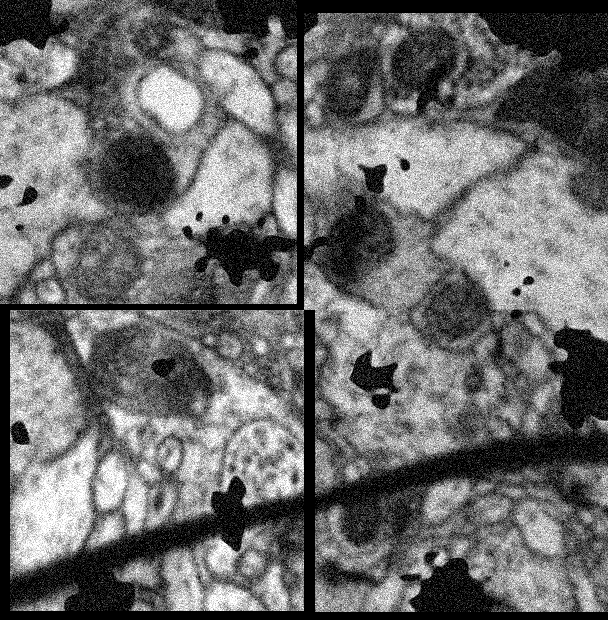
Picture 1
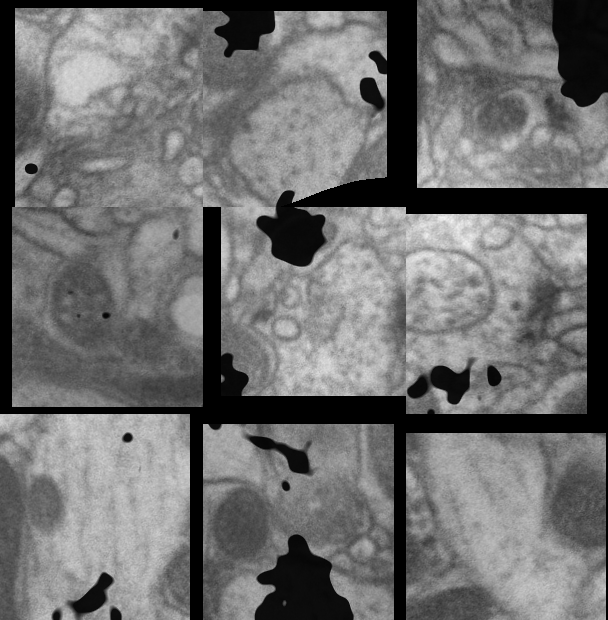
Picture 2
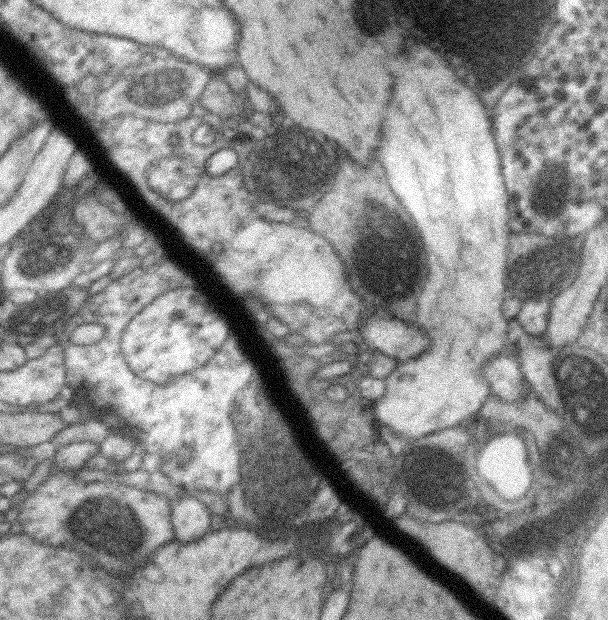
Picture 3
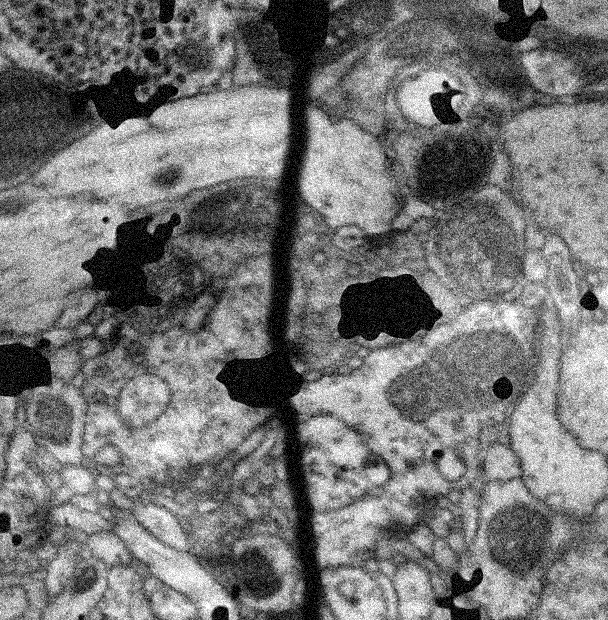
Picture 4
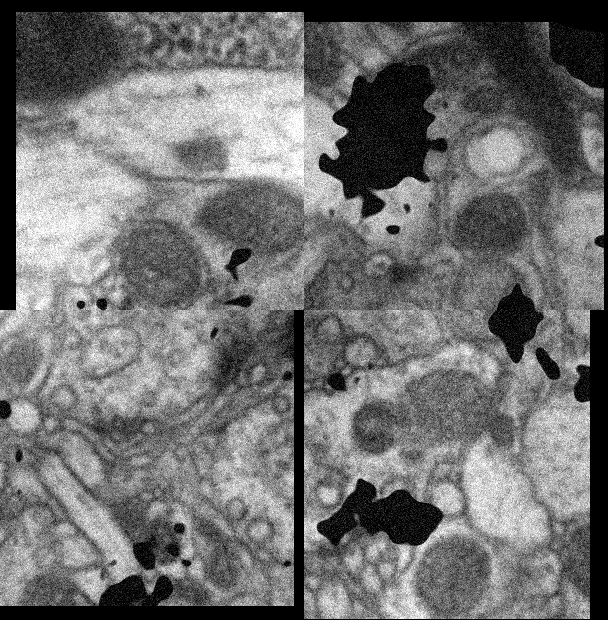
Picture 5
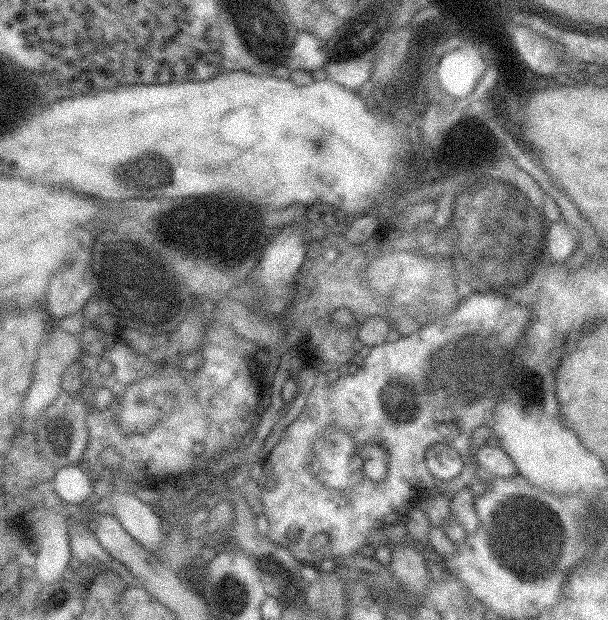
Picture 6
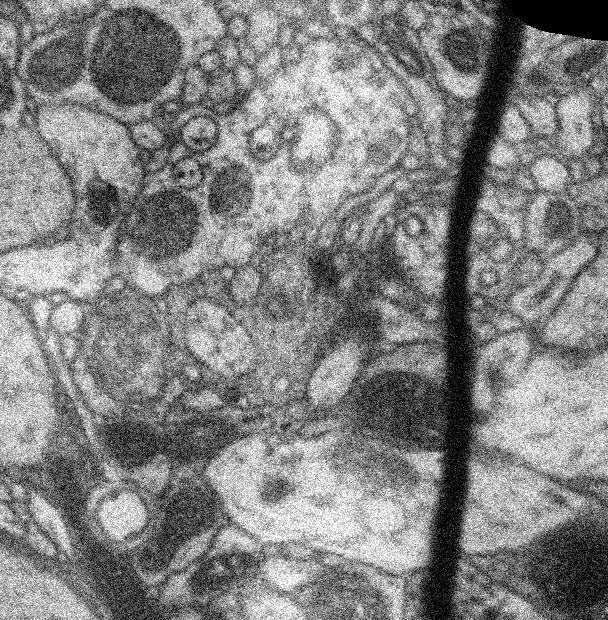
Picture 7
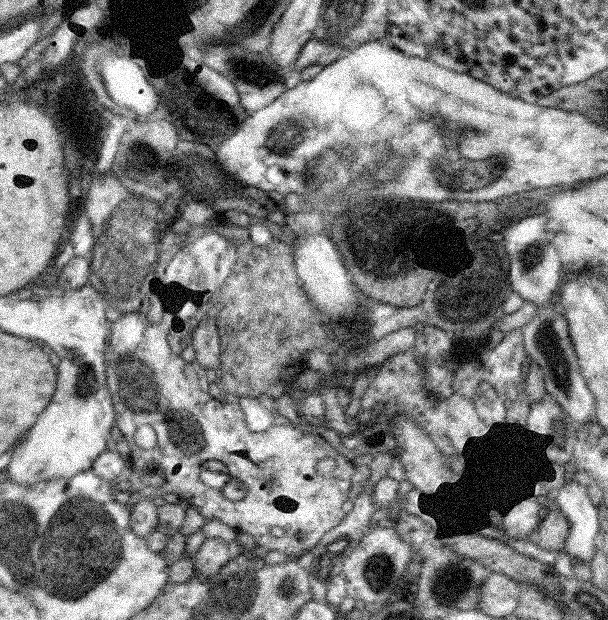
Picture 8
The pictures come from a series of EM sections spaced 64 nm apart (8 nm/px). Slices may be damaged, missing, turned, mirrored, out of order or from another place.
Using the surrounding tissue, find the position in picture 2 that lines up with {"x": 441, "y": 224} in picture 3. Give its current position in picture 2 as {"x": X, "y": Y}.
{"x": 521, "y": 512}

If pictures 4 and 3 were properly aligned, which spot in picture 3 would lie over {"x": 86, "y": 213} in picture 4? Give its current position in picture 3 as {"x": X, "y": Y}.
{"x": 361, "y": 88}

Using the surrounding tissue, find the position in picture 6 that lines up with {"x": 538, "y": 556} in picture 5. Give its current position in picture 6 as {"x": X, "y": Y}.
{"x": 605, "y": 501}

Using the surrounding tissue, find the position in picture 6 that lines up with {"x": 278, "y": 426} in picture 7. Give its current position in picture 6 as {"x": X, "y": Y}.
{"x": 328, "y": 213}

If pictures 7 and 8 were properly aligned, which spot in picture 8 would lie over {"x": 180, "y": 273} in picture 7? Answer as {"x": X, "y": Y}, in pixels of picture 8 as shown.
{"x": 152, "y": 340}

